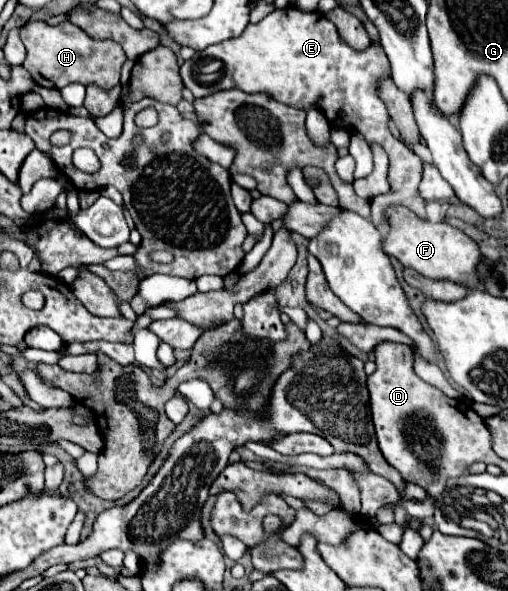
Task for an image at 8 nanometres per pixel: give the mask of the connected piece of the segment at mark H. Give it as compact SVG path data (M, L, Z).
M30 21L20 29L20 39L28 53L24 67L42 87L62 89L70 83L96 83L104 89L110 89L120 83L120 67L126 59L122 47L110 39L92 39L86 31L70 21L58 25Z

